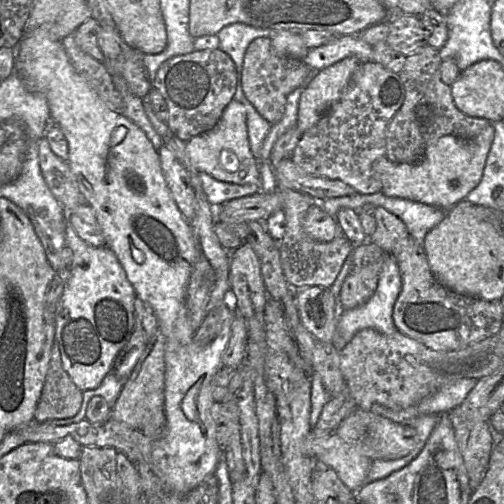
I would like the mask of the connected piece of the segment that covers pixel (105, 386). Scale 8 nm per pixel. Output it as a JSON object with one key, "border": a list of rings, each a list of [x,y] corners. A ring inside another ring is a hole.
{"border":[[[113,371],[109,372],[104,379],[102,380],[101,384],[92,390],[85,390],[82,391],[83,394],[83,401],[79,412],[72,418],[66,419],[55,419],[55,420],[48,420],[45,422],[49,422],[53,425],[57,426],[65,426],[73,423],[77,423],[83,419],[86,419],[86,410],[90,399],[94,396],[101,396],[103,397],[110,408],[112,409],[125,381],[119,379]]]}

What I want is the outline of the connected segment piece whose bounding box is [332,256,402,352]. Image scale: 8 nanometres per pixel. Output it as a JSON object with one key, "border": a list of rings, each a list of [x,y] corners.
{"border":[[[389,256],[378,275],[377,288],[370,299],[359,307],[345,309],[339,314],[335,337],[332,341],[334,348],[340,352],[352,340],[357,332],[365,328],[373,328],[386,335],[398,331],[393,322],[393,308],[401,292],[401,288],[402,278],[399,266],[396,260]]]}

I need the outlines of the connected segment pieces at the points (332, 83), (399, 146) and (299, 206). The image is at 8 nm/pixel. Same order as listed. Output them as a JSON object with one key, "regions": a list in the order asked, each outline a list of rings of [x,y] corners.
{"regions":[[[[347,57],[318,71],[311,82],[302,87],[296,123],[301,133],[314,126],[340,98],[360,63],[356,57]]],[[[428,45],[407,56],[399,72],[405,88],[405,99],[386,128],[386,156],[390,161],[417,162],[423,158],[427,146],[441,136],[472,139],[491,124],[487,119],[468,116],[457,108],[452,97],[452,86],[441,79],[441,62],[439,50]]],[[[279,184],[276,190],[281,196],[286,218],[285,234],[278,241],[280,263],[286,281],[293,289],[310,286],[329,288],[352,252],[353,245],[341,234],[328,242],[312,239],[304,232],[302,222],[309,207],[314,205],[313,197]]]]}

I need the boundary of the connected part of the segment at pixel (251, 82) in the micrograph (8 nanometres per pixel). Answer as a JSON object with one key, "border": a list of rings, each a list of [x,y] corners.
{"border":[[[257,38],[249,44],[244,56],[242,89],[248,101],[272,125],[283,117],[289,93],[302,84],[311,70],[302,60],[277,54],[270,38]]]}

